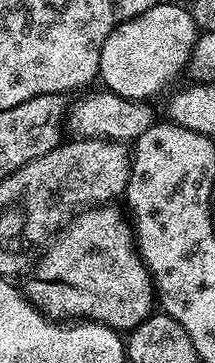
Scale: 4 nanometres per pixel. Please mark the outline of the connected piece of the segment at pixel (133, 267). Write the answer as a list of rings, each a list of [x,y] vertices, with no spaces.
[[[110,203],[85,208],[55,233],[54,239],[43,249],[44,257],[41,260],[39,257],[35,261],[27,277],[29,280],[22,284],[22,291],[30,303],[40,309],[44,315],[60,322],[68,322],[73,318],[95,320],[97,324],[105,324],[117,330],[137,328],[145,318],[153,315],[157,299],[152,273],[148,271],[143,258],[136,250],[132,226],[125,209],[116,207],[120,206]]]

